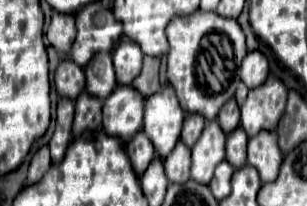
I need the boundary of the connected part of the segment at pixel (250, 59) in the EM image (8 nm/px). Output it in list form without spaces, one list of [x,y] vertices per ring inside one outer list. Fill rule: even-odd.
[[[250,51],[240,67],[240,79],[248,85],[248,89],[254,89],[256,85],[262,85],[268,77],[268,61],[262,51]]]

